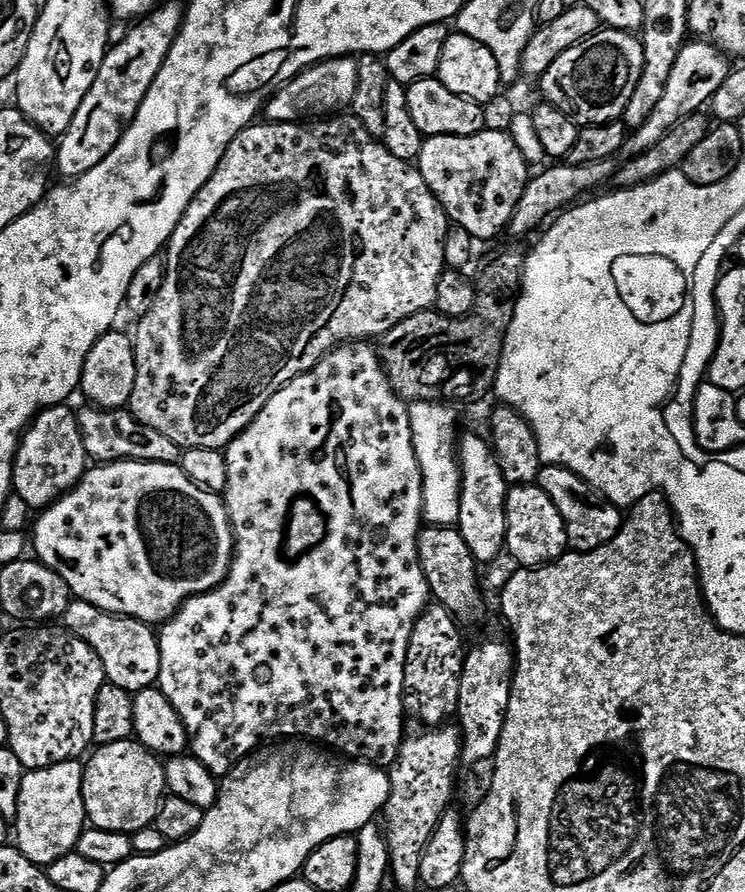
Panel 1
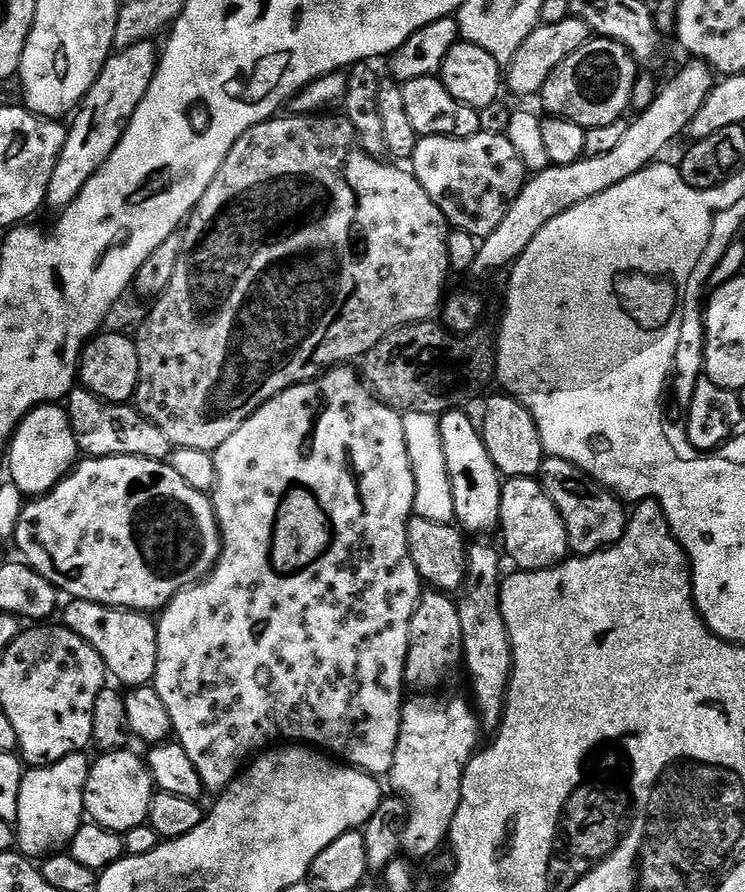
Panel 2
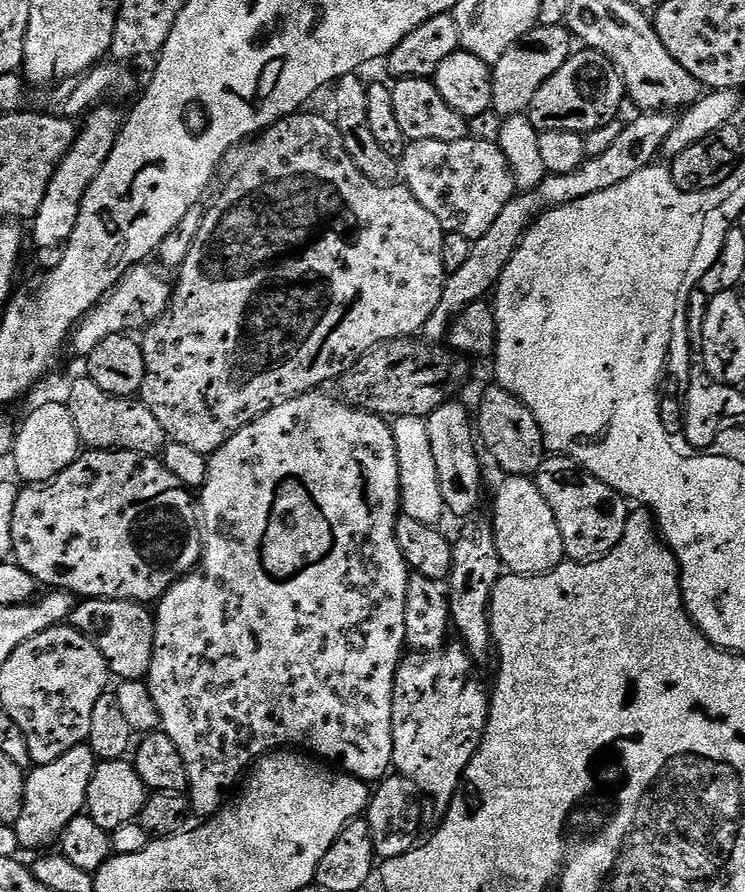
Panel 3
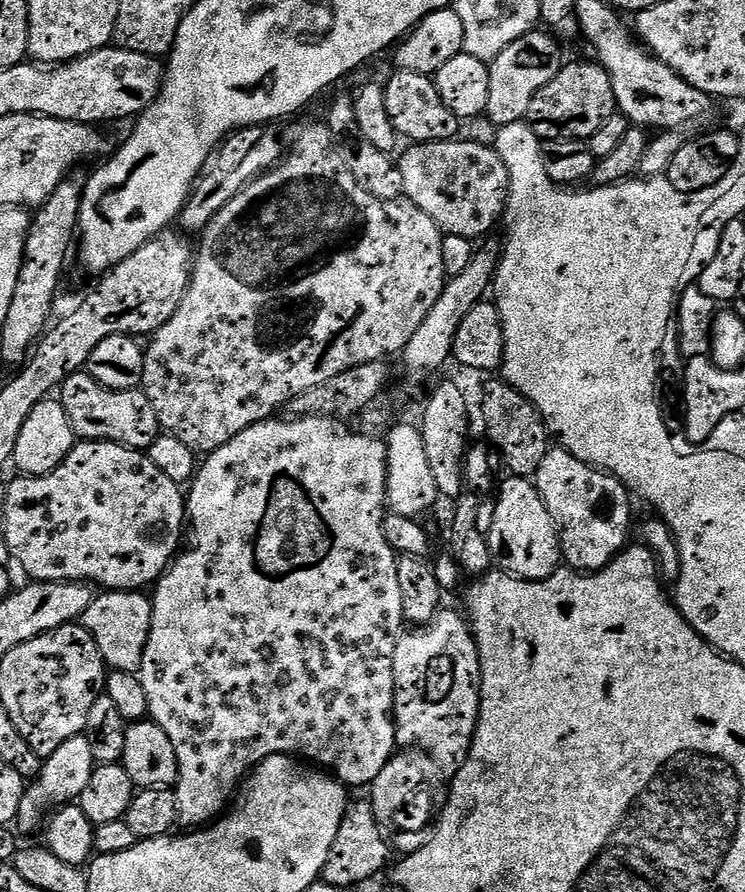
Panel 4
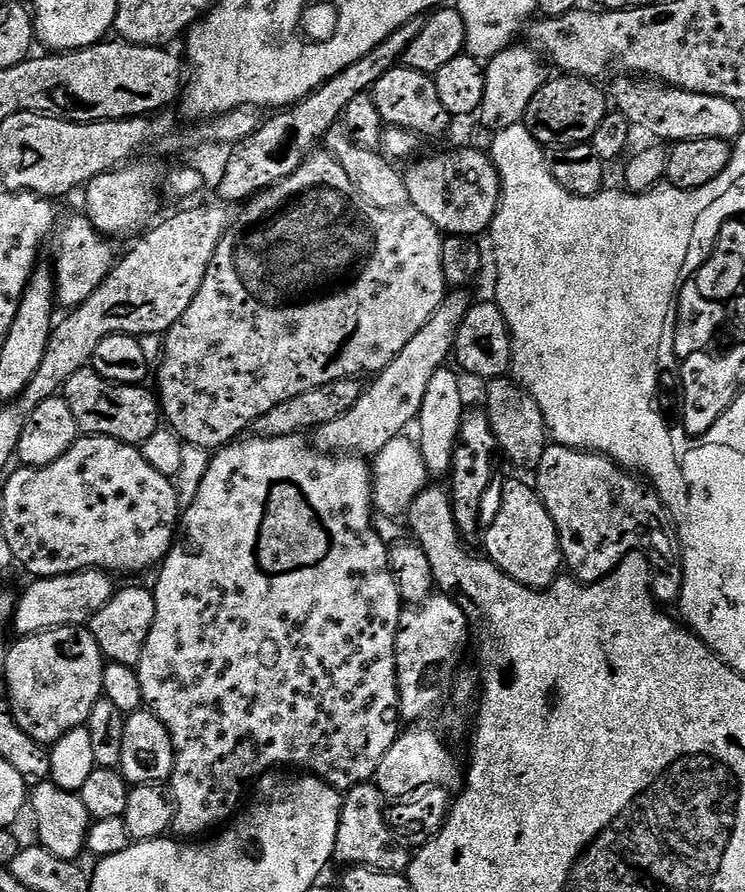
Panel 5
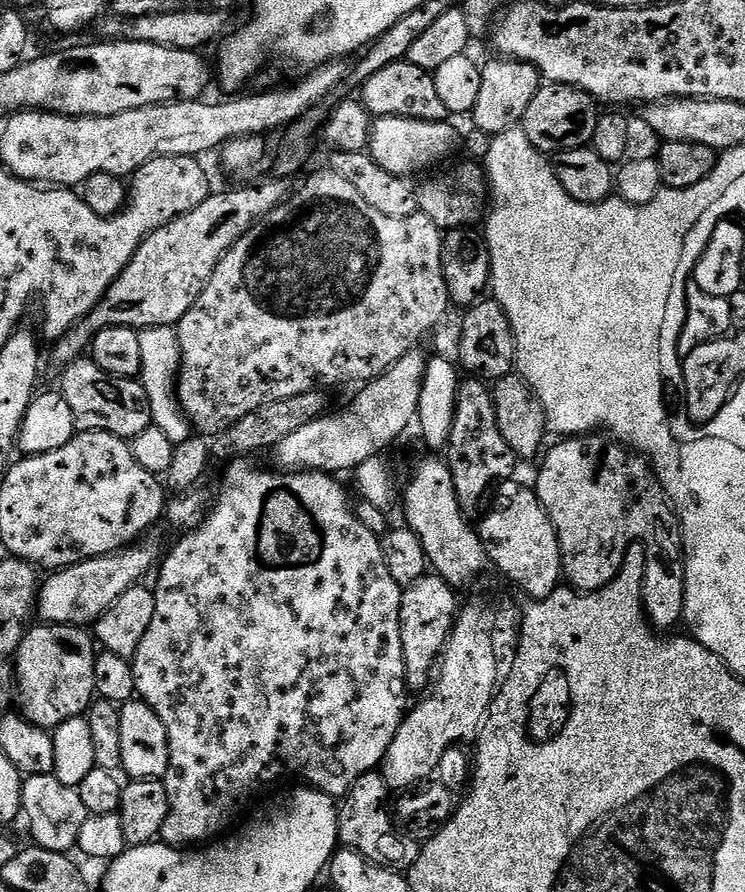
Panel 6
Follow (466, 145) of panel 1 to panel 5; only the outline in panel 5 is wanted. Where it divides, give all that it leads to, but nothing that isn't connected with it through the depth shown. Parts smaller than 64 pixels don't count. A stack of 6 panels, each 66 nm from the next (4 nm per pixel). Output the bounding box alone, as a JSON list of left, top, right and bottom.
[404,146,500,238]

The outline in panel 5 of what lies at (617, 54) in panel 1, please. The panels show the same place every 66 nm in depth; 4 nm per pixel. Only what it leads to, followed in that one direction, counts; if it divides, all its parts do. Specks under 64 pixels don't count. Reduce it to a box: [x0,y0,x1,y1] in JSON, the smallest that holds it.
[522,74,610,146]

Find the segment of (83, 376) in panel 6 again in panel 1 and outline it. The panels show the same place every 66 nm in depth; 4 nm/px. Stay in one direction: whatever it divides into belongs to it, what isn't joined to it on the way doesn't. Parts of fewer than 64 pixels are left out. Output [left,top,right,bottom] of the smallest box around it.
[78,406,182,465]

